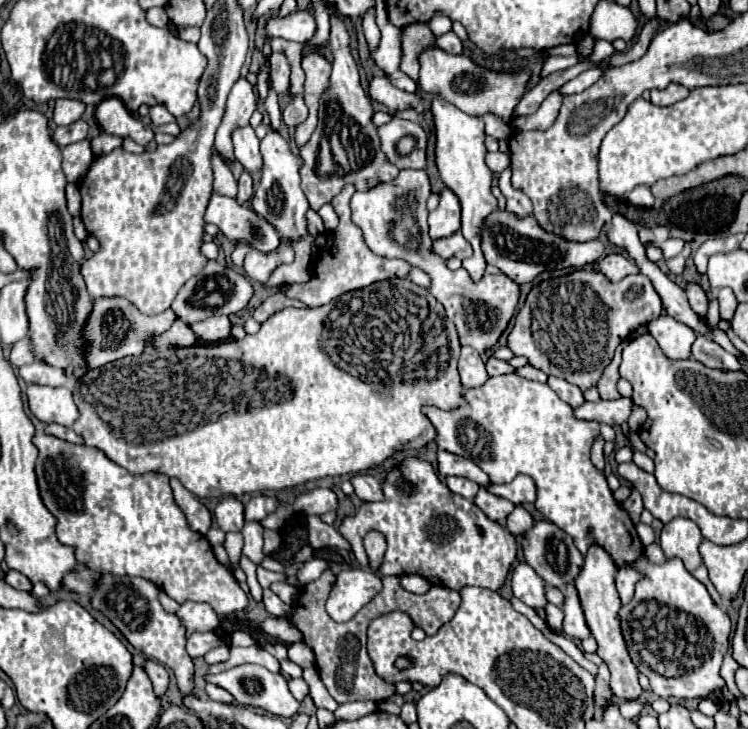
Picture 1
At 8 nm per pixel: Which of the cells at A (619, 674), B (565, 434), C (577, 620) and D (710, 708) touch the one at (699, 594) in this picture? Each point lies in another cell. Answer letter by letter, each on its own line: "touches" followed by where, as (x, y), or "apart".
A: touches (625, 641)
B: touches (636, 560)
C: apart
D: touches (706, 696)

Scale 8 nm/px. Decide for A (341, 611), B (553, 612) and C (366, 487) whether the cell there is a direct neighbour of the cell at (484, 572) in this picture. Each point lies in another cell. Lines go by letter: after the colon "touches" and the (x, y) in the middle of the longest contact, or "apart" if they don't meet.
A: touches (376, 574)
B: apart
C: touches (378, 500)

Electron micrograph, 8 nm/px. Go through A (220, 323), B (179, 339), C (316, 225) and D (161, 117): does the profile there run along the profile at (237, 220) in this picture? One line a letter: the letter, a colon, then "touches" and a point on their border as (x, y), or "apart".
A: apart
B: apart
C: apart
D: apart

